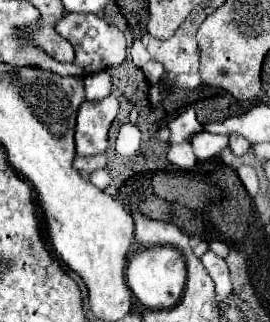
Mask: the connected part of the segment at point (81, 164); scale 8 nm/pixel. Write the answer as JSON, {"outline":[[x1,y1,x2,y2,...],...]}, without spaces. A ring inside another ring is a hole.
{"outline":[[102,154,102,156,90,156,90,158,76,158,74,160,74,168,78,170,78,172,94,172,94,170,100,170,100,168,104,168,106,166,106,160,108,160,108,156,106,154]]}

